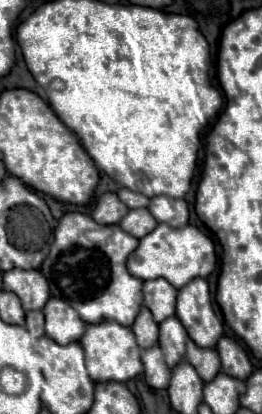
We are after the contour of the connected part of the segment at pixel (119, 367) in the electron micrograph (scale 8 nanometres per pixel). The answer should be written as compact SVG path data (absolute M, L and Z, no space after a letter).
M104 320L100 324L90 324L80 338L80 344L86 354L86 368L94 382L106 382L106 378L114 378L116 382L126 382L142 372L140 348L134 342L134 332L114 320Z

